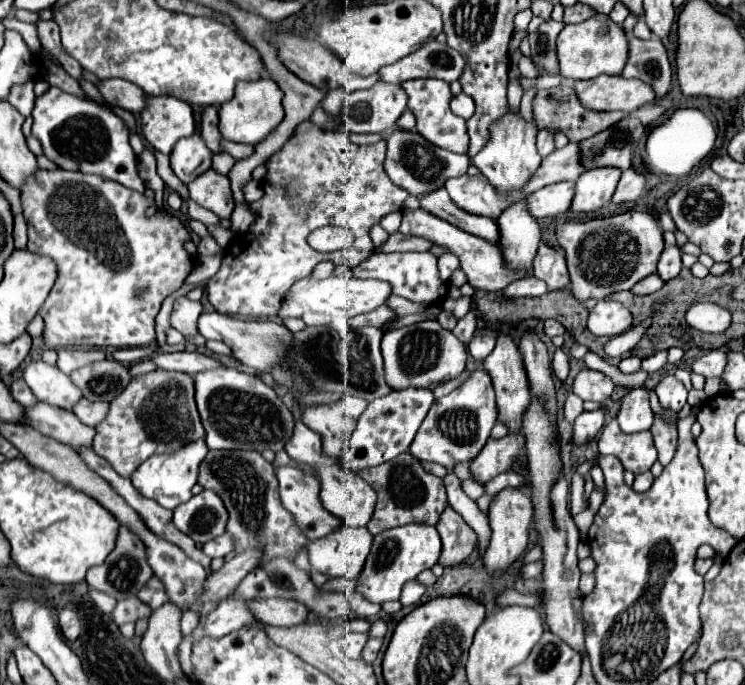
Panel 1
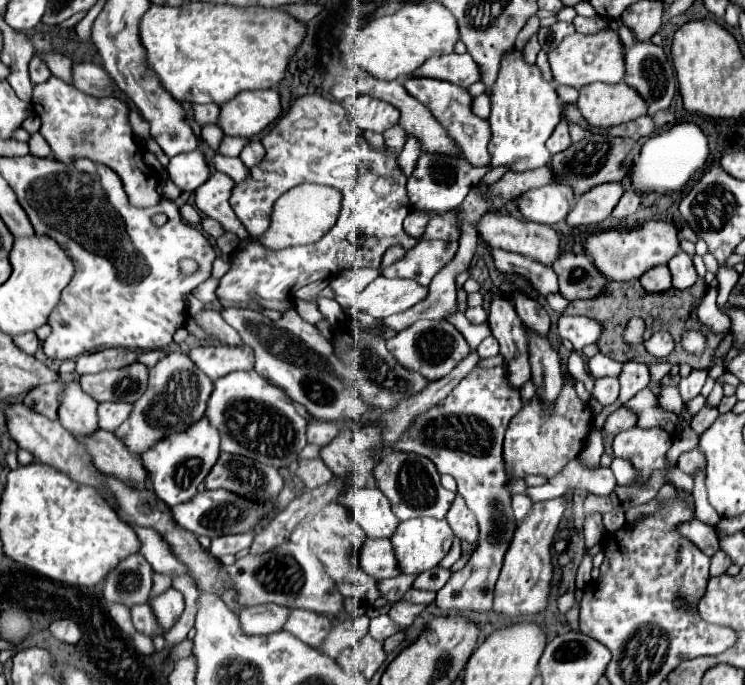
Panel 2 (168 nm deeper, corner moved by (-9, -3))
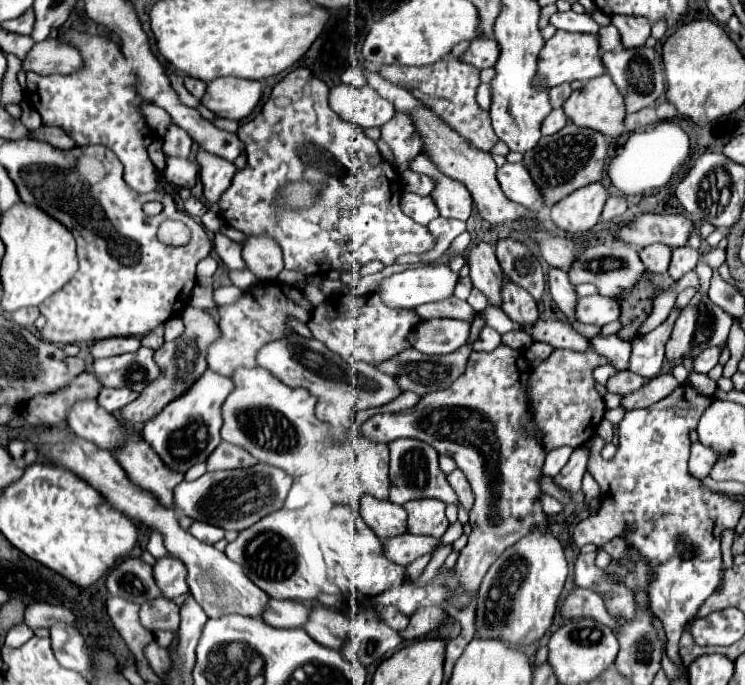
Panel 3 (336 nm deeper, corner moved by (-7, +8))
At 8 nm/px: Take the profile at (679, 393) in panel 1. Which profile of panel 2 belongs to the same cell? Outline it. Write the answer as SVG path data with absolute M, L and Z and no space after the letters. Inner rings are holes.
M705 367L705 369L693 369L689 377L681 379L679 391L683 395L683 401L689 401L695 395L699 395L701 393L701 387L705 385L705 379L707 377L709 377L709 367Z

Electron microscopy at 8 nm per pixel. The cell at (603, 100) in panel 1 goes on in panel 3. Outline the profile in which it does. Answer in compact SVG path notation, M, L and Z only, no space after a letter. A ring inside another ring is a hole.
M607 74L593 78L585 82L581 90L575 90L563 110L577 126L595 128L613 138L623 134L625 98Z

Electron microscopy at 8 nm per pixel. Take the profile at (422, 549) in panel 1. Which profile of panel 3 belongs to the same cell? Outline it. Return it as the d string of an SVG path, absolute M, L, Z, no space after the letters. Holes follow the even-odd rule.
M431 498L415 500L415 502L407 502L403 508L409 514L407 518L409 534L441 538L449 526L445 518L445 504L439 500L431 500Z

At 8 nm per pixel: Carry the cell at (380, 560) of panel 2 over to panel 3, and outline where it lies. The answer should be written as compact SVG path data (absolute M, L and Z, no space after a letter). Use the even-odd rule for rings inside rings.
M399 534L391 536L383 542L383 556L399 566L411 564L415 558L423 554L431 554L431 550L439 544L439 540L431 540L431 536L411 536L411 534Z

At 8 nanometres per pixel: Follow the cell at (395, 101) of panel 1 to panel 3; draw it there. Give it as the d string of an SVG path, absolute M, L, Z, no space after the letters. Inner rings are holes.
M349 84L333 86L329 94L329 104L341 118L359 124L363 128L381 126L395 114L393 104L381 98L369 86L361 88L353 88Z

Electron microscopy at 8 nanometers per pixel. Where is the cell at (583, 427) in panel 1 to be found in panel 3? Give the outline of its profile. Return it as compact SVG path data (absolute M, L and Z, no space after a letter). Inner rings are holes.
M659 374L653 380L647 380L639 390L627 394L621 400L621 408L625 408L625 412L635 410L635 408L647 408L663 398L667 398L675 388L679 388L679 382L675 380L675 376L669 374Z

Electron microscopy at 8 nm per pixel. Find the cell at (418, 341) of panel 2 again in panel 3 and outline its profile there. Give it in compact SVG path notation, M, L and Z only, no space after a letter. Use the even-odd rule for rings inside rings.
M453 318L421 320L409 334L409 344L429 356L449 354L465 346L469 338L469 322Z

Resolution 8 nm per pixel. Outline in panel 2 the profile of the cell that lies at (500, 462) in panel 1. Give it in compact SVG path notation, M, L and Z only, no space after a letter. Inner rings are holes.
M565 379L561 395L557 397L557 403L553 403L553 407L545 407L545 403L541 403L541 399L537 399L535 395L515 415L505 433L503 455L509 469L507 473L513 479L523 479L525 475L543 475L547 479L555 477L557 473L561 473L565 463L569 463L583 451L591 431L591 423L593 411L587 401L579 399L573 381Z

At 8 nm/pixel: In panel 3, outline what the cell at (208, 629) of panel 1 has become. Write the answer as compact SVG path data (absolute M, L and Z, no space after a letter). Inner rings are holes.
M269 598L261 612L261 618L275 628L299 628L307 620L307 606L297 600L277 600Z

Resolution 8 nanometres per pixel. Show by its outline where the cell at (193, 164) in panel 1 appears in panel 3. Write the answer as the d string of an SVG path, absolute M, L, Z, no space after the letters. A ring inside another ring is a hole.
M167 158L167 166L163 170L169 182L173 182L175 186L183 186L183 188L195 186L197 172L199 172L197 162L189 158Z

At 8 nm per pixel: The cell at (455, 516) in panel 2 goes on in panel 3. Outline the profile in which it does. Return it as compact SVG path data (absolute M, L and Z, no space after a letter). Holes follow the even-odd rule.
M453 470L453 472L447 476L447 480L449 480L451 488L453 488L455 494L457 494L457 504L459 504L465 512L469 512L471 506L473 506L473 492L471 492L471 486L469 486L467 478L463 476L463 472Z

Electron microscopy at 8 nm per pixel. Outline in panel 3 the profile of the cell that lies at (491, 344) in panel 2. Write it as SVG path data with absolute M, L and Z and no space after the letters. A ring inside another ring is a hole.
M485 326L485 328L481 330L481 334L479 334L479 340L473 344L473 350L477 350L477 352L491 352L491 350L495 350L499 344L501 344L501 334Z

